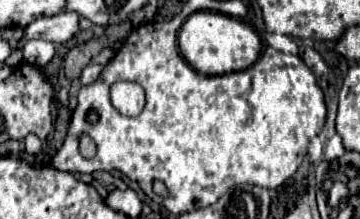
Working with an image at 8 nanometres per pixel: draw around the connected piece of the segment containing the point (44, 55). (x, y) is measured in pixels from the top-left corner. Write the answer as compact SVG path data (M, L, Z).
M34 39L34 41L28 41L24 45L22 61L28 63L28 65L34 65L34 67L44 67L54 57L54 53L56 53L54 43L42 41L42 39Z

